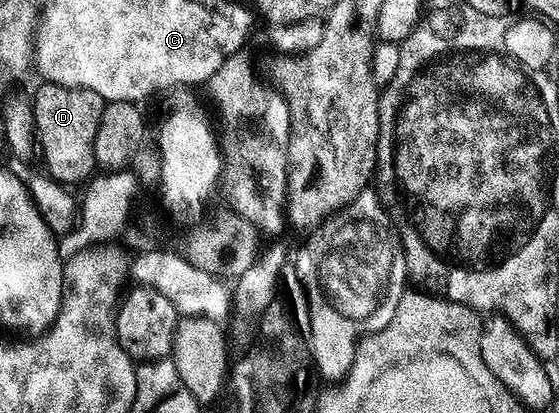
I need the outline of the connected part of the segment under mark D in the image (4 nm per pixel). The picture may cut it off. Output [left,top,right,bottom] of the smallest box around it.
[33,82,105,186]

